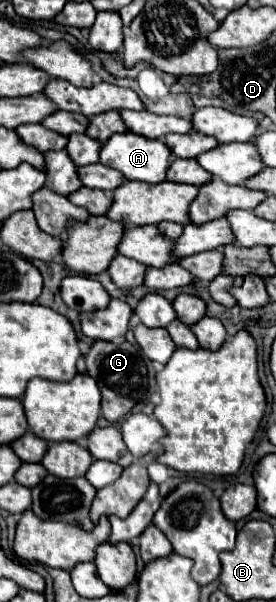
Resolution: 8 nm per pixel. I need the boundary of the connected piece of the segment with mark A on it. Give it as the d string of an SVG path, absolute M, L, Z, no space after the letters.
M122 132L112 134L106 144L100 148L100 162L104 166L116 168L122 172L128 180L140 180L140 182L162 182L166 178L166 168L170 166L170 150L162 140L150 140L142 138L134 132Z

